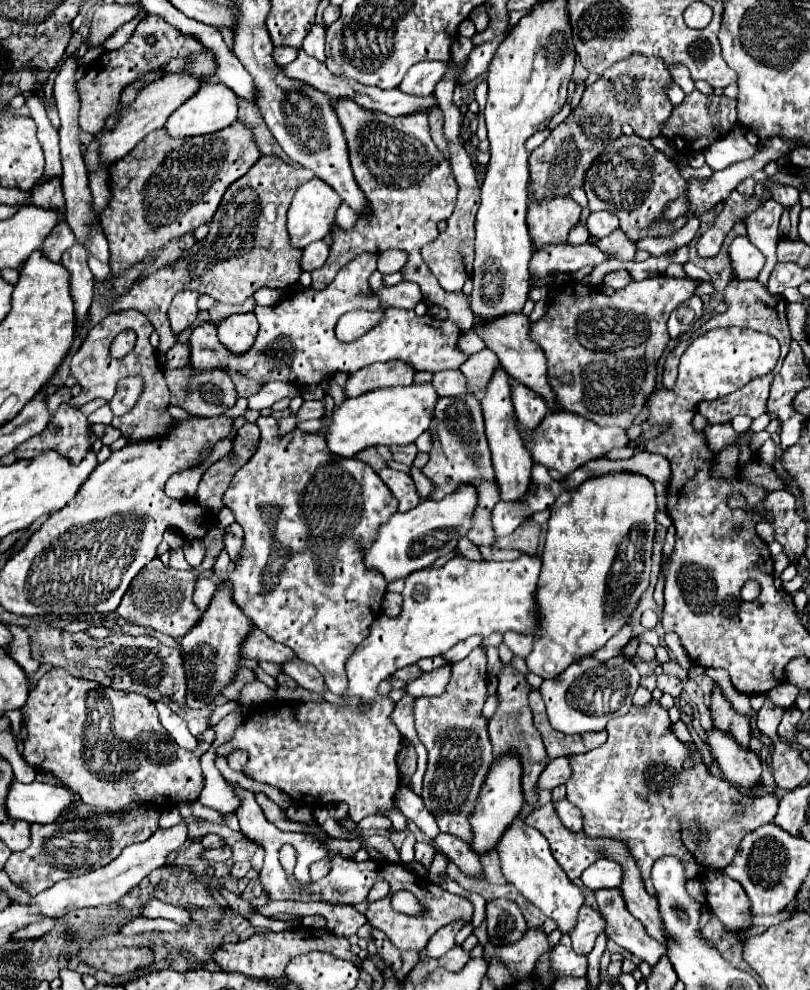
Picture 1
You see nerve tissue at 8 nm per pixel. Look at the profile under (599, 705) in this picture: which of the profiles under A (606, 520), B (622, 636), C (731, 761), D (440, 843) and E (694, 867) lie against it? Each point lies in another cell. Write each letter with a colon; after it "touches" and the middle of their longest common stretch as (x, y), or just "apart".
A: touches (560, 672)
B: touches (602, 660)
C: apart
D: apart
E: touches (618, 716)

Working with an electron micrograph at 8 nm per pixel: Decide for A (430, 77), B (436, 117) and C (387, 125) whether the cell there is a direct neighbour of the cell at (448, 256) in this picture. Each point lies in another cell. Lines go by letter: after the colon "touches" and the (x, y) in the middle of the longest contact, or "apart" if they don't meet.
A: touches (441, 77)
B: touches (442, 127)
C: touches (431, 271)

